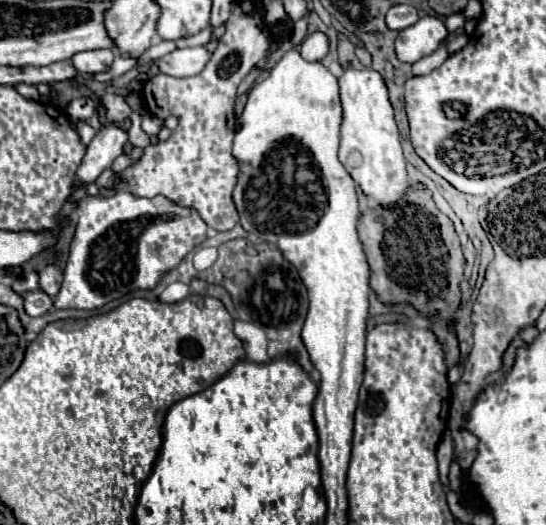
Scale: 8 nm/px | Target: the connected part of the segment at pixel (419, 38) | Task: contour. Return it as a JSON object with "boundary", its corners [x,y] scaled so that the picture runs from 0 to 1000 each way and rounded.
{"boundary":[[[778,30],[756,50],[731,61],[723,76],[723,103],[731,118],[756,122],[775,107],[786,107],[800,95],[808,76],[819,72],[815,46],[800,30]]]}

